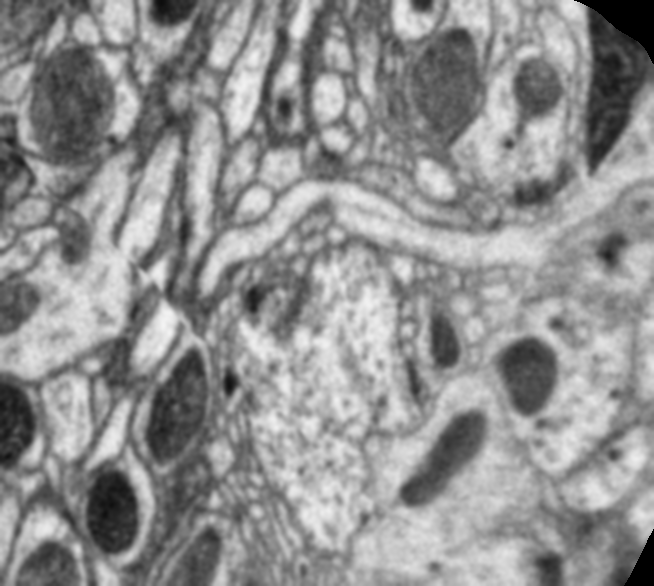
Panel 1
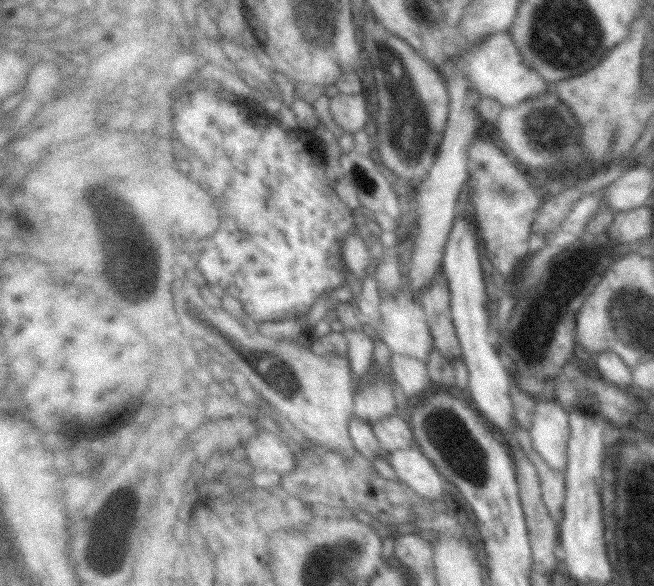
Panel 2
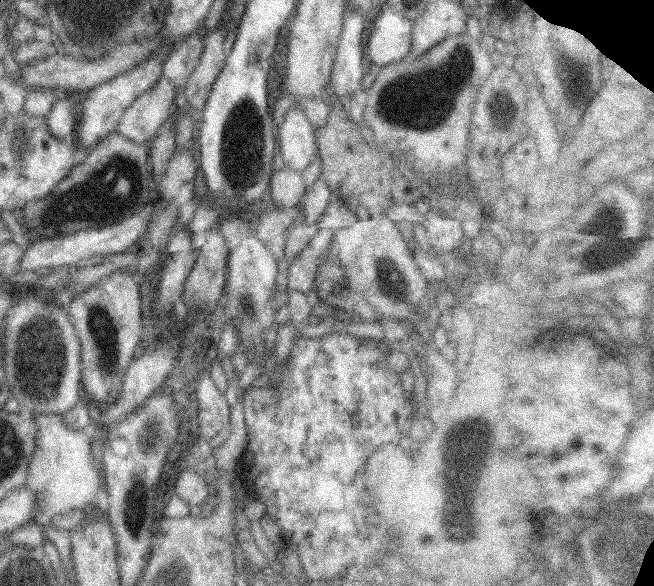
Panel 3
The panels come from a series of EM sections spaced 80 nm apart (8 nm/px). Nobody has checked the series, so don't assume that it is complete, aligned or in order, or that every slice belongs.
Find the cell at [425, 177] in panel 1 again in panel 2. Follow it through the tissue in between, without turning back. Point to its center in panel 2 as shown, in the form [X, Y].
[266, 450]

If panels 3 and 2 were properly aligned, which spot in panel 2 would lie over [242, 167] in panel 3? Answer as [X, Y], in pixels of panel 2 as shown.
[436, 423]

